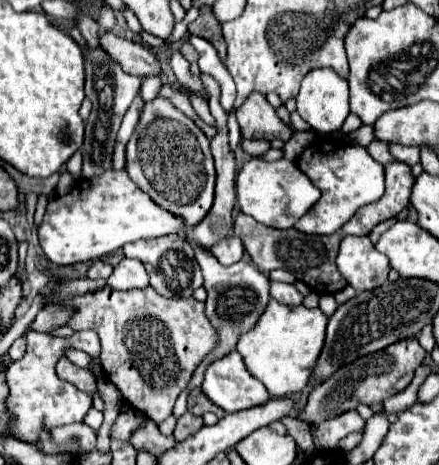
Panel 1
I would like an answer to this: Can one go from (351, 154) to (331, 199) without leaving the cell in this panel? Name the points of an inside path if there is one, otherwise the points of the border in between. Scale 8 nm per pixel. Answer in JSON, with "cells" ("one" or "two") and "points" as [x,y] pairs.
{"cells":"one","points":[[343,190]]}

